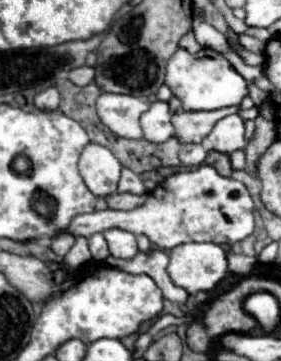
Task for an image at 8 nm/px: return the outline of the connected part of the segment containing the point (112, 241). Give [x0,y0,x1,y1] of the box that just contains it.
[103,228,139,260]

